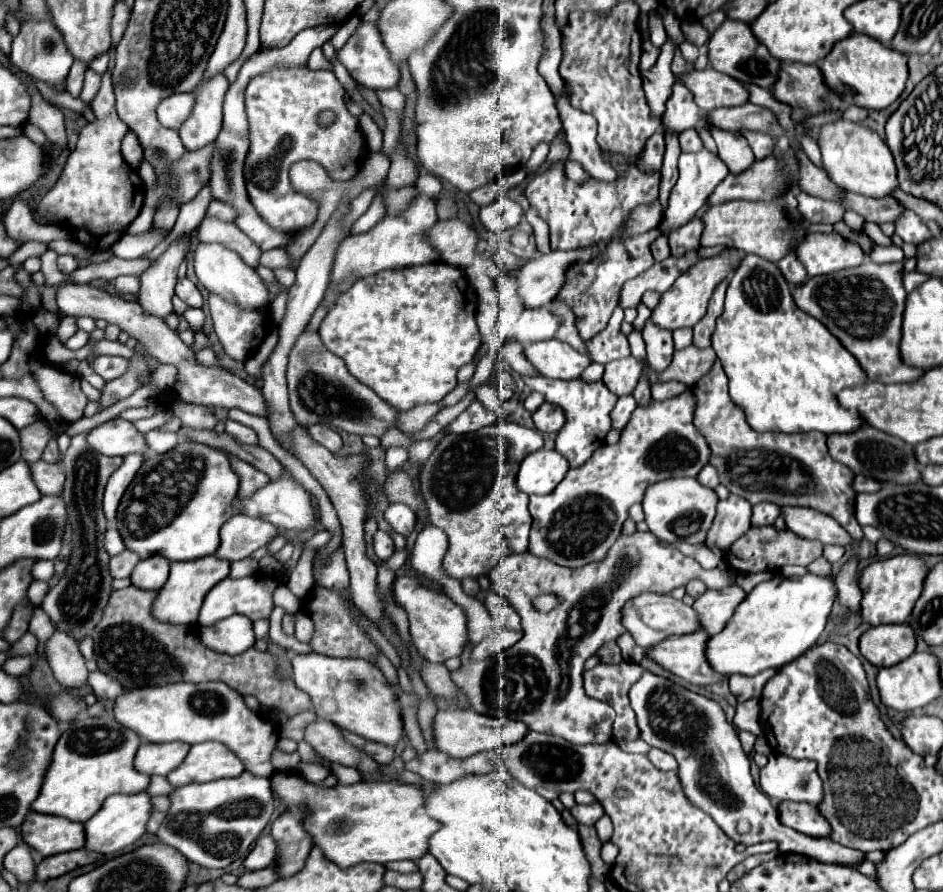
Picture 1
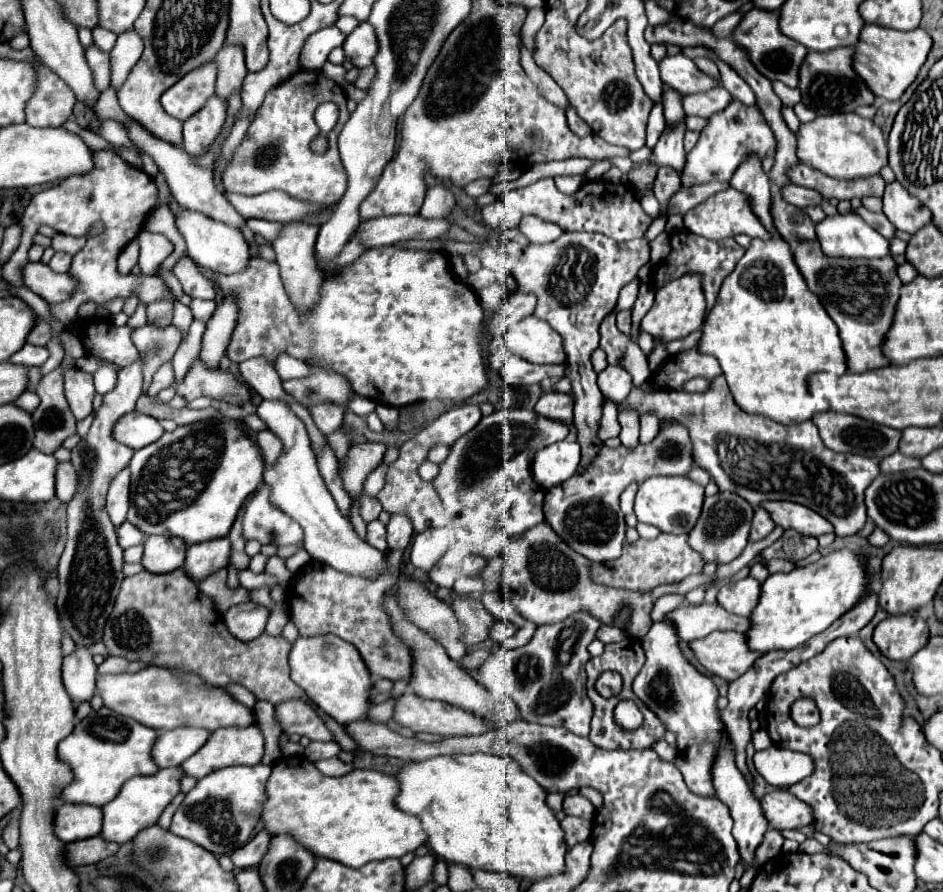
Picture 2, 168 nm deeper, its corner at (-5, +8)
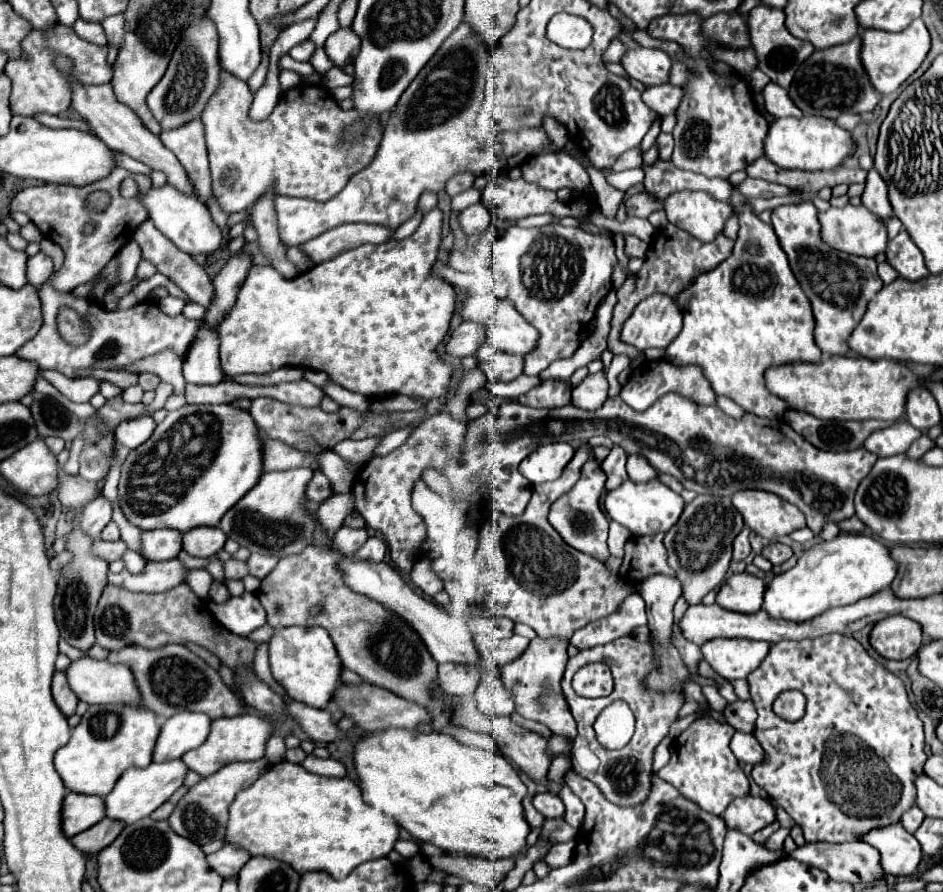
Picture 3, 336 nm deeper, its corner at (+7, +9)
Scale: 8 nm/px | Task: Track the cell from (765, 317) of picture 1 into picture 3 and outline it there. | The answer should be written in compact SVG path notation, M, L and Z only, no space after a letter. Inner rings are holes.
M733 185L731 203L733 203L733 209L739 213L739 237L735 241L735 249L729 259L725 259L713 271L701 273L693 281L693 285L677 297L677 305L683 309L683 329L675 337L675 341L667 347L665 355L667 359L671 357L671 361L677 365L689 365L689 363L701 365L717 395L725 395L733 399L747 413L775 419L775 417L781 417L789 409L789 405L767 389L765 371L769 367L777 367L793 361L819 363L823 353L815 343L815 335L813 335L815 319L813 319L809 299L801 291L773 227L763 223L753 213L749 199L737 189L737 185Z

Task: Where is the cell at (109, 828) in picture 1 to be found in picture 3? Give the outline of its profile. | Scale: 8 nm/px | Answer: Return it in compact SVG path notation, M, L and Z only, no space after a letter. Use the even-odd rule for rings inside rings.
M183 761L151 763L147 769L127 769L115 783L113 791L105 797L105 817L121 821L125 825L131 825L143 817L149 817L183 785L185 773L187 773L187 767L183 765Z

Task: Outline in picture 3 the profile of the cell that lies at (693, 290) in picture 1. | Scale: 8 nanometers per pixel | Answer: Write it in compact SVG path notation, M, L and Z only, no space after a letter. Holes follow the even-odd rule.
M653 293L643 299L625 321L621 339L641 351L649 347L667 347L683 327L683 313L675 297Z

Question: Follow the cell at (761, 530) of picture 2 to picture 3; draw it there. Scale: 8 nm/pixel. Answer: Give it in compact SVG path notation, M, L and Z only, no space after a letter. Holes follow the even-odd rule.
M743 527L743 531L735 537L735 541L733 541L733 561L741 561L751 553L749 535L751 535L751 529Z

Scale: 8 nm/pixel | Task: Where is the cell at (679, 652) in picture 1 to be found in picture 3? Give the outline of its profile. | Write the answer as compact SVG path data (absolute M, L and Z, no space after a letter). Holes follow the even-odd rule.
M711 639L701 645L703 659L725 679L745 679L767 657L767 641Z

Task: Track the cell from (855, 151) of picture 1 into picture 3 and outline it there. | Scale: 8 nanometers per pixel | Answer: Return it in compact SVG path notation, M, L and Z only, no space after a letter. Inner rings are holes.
M785 117L771 123L767 141L765 141L765 157L769 157L773 163L777 163L783 169L793 167L821 167L821 169L809 169L809 171L831 171L845 163L849 157L857 157L861 149L861 143L855 139L855 135L843 127L839 127L833 119L827 117Z

